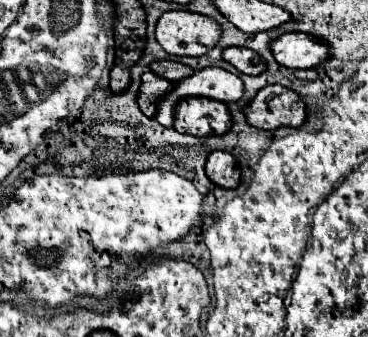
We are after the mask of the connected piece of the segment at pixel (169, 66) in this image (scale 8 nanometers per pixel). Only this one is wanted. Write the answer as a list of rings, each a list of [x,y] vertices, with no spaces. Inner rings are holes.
[[[155,61],[151,71],[157,73],[159,77],[165,77],[167,81],[173,81],[173,83],[179,83],[181,79],[187,79],[195,73],[191,67],[177,63],[177,61]]]

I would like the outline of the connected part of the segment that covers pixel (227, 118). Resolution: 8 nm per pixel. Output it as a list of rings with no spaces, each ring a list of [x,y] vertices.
[[[189,97],[177,105],[173,127],[183,135],[193,137],[225,135],[233,127],[233,117],[225,103],[205,97]]]

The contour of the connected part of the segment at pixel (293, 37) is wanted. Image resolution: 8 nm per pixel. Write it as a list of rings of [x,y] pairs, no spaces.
[[[285,33],[271,45],[277,63],[291,69],[313,69],[331,59],[327,41],[307,33]]]

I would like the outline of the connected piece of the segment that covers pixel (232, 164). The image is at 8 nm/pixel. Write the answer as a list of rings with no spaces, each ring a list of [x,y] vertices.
[[[213,151],[207,157],[205,173],[215,185],[225,189],[235,189],[241,183],[241,167],[237,159],[227,151]]]

